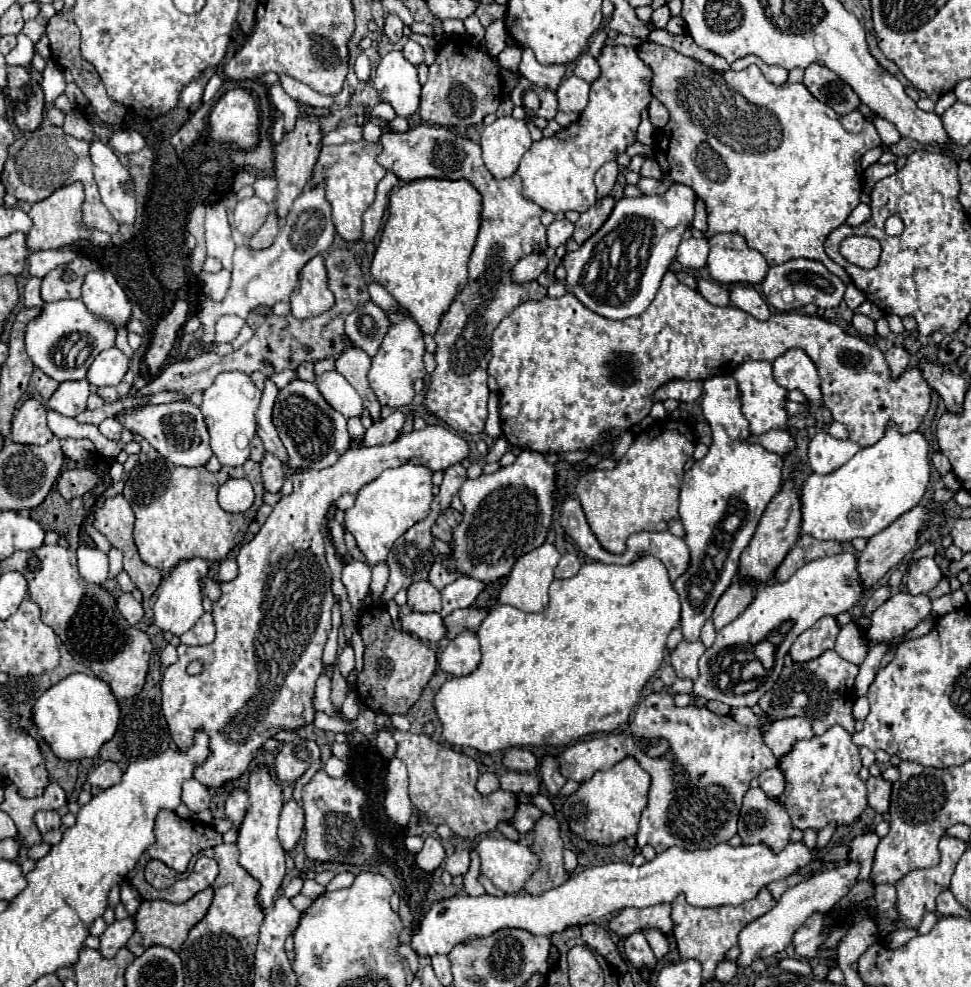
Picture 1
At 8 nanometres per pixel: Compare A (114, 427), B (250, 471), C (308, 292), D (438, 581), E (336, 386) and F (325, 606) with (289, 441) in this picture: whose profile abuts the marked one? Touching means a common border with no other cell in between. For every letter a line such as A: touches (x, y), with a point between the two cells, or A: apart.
A: apart
B: apart
C: apart
D: apart
E: touches (328, 402)
F: touches (285, 447)

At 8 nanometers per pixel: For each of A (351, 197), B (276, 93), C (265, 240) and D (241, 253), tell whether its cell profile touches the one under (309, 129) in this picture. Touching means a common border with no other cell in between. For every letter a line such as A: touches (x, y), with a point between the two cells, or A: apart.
A: touches (315, 163)
B: touches (294, 120)
C: touches (275, 216)
D: touches (294, 200)

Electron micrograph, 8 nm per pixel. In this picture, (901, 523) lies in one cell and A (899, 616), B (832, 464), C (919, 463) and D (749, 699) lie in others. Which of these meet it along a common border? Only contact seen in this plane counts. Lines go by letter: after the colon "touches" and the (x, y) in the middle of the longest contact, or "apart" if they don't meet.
A: apart
B: apart
C: touches (893, 521)
D: touches (858, 574)

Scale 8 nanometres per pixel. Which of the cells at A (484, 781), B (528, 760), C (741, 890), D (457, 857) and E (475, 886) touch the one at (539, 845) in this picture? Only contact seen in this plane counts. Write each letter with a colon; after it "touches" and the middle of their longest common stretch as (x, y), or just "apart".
A: apart
B: apart
C: touches (547, 889)
D: apart
E: apart

